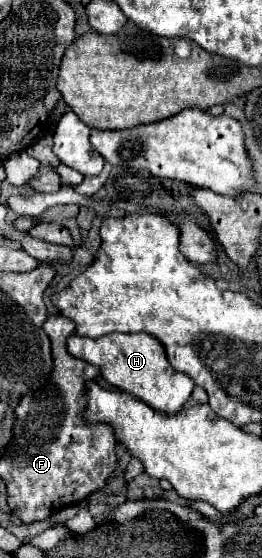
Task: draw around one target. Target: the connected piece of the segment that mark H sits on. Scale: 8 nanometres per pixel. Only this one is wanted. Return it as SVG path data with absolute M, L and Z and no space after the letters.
M110 333L98 339L72 335L66 341L66 349L72 357L96 365L110 385L134 395L136 399L142 399L156 411L176 413L192 395L194 381L168 363L162 343L148 333Z

